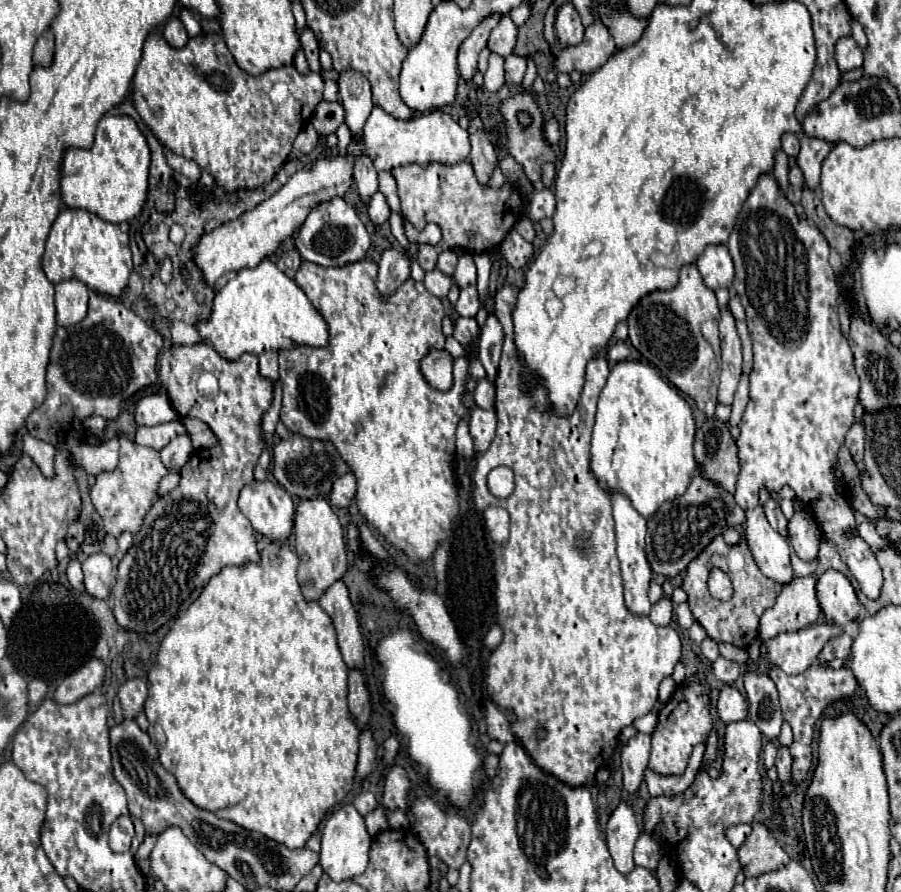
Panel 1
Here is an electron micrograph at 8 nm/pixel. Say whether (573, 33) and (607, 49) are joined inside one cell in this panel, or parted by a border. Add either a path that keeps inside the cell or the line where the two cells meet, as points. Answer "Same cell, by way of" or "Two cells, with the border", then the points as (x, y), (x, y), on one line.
Two cells, with the border (560, 48), (573, 47), (582, 43), (582, 41), (584, 40), (585, 28)

